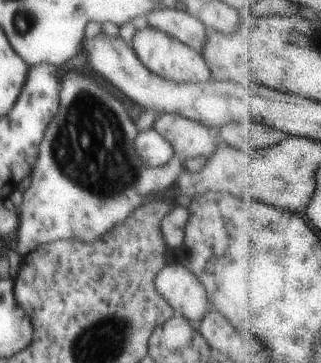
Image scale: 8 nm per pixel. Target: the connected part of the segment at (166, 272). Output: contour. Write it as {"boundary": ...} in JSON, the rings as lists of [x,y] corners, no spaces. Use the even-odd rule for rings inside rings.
{"boundary":[[[181,262],[165,265],[155,276],[155,287],[176,315],[184,316],[192,328],[200,325],[210,302],[202,282],[186,266]]]}

